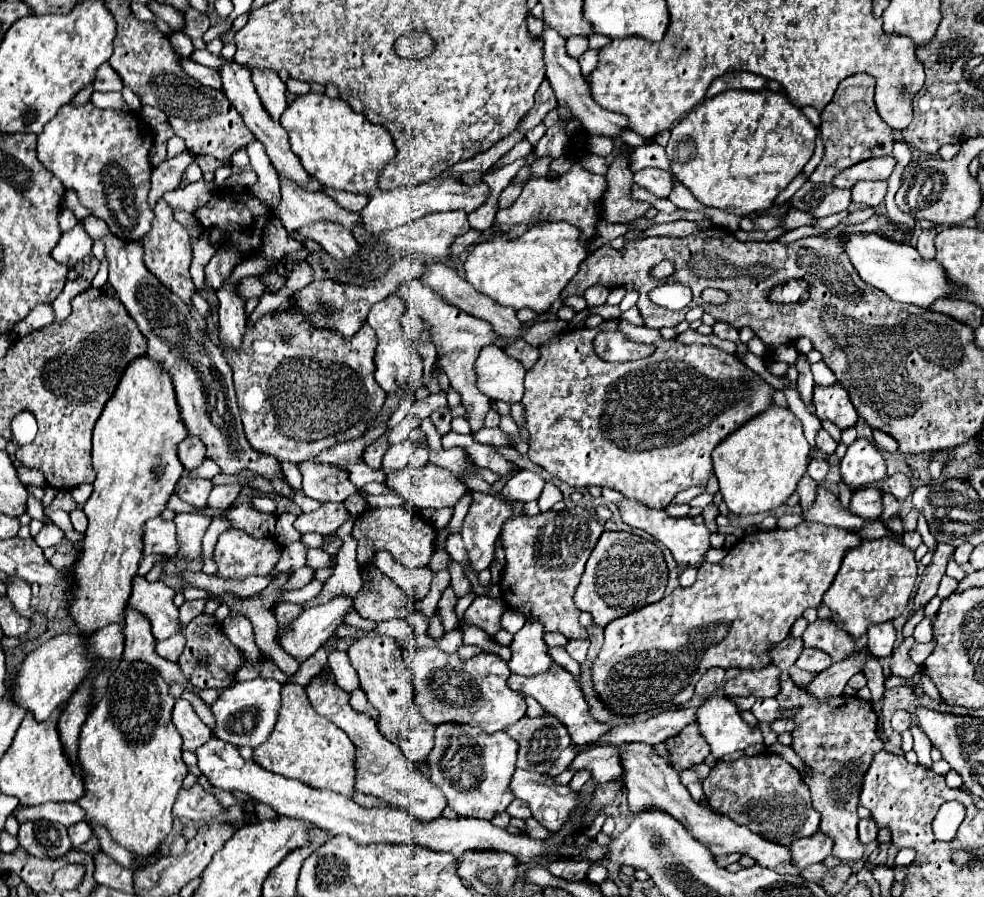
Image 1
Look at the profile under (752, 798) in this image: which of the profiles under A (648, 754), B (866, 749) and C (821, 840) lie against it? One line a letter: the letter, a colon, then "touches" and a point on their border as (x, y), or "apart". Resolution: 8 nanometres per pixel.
A: touches (749, 828)
B: touches (811, 800)
C: touches (805, 836)

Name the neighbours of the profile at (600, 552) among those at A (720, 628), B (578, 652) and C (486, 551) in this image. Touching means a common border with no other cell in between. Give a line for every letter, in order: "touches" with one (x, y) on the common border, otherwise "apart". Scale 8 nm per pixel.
A: touches (634, 611)
B: apart
C: apart

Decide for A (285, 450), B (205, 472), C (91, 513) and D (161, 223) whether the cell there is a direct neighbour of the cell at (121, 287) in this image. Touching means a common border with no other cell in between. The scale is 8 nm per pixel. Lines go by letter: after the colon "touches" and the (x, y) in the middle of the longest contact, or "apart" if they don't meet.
A: touches (239, 412)
B: touches (215, 461)
C: touches (174, 389)
D: touches (158, 279)

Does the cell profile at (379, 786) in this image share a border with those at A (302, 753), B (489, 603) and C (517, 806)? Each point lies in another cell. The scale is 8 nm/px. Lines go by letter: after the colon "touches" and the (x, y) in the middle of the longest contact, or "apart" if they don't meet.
A: touches (341, 729)
B: apart
C: apart

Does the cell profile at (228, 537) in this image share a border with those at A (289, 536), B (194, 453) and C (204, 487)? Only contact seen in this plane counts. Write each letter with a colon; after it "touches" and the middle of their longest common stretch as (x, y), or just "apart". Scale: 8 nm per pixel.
A: touches (278, 541)
B: apart
C: apart

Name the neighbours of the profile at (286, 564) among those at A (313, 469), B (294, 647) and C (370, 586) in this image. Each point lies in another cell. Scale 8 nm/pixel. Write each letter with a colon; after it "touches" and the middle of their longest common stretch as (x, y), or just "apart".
A: apart
B: apart
C: apart

